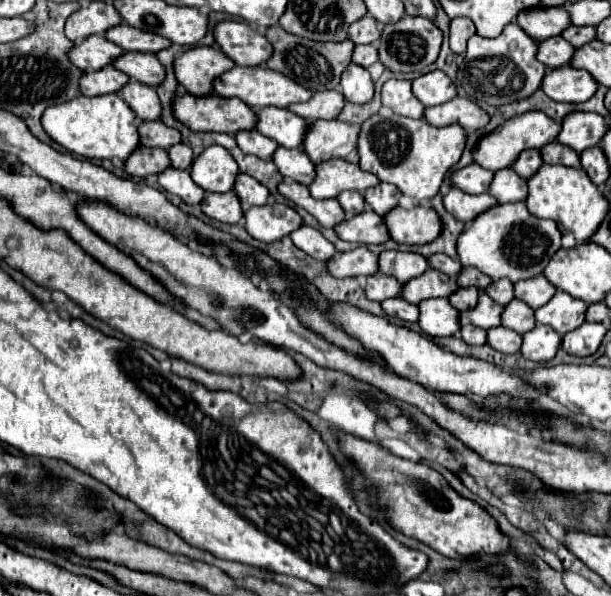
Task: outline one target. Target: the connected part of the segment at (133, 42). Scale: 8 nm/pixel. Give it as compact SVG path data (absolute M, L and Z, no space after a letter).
M126 23L106 31L106 39L116 43L118 47L122 47L124 51L140 51L140 53L158 53L158 51L168 49L172 45L162 35L140 31L140 29L128 27Z

